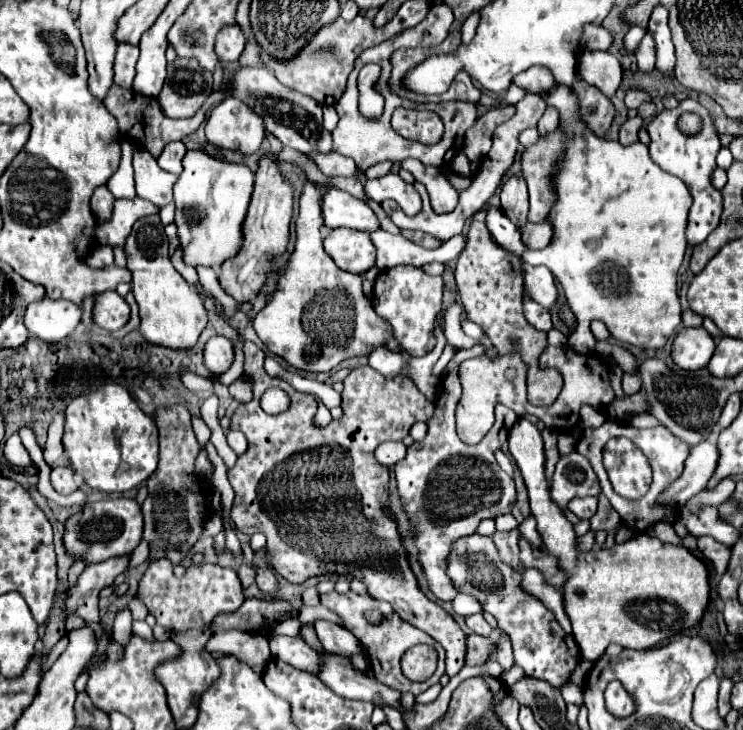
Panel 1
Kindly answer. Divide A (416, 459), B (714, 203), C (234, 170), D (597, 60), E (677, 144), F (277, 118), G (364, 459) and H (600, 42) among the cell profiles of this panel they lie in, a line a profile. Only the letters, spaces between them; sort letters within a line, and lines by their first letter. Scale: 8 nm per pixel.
A
B E
C
D
F
G
H

